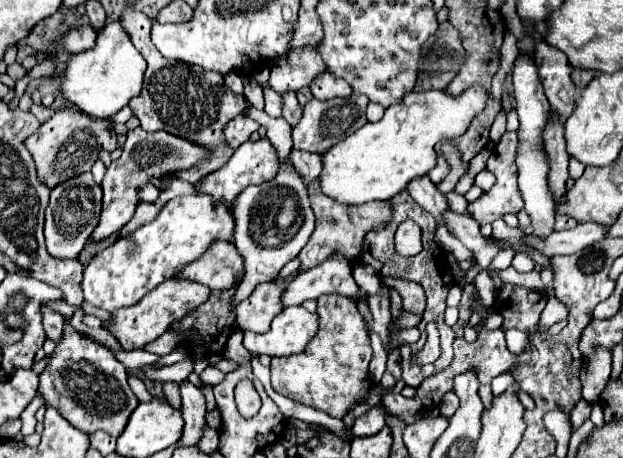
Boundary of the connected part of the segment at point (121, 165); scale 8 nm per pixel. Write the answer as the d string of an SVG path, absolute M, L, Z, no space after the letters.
M136 127L134 131L128 131L128 139L124 143L124 151L120 159L112 161L104 175L104 207L102 207L102 217L98 227L94 229L92 237L96 241L110 237L114 231L124 227L128 219L134 215L140 197L138 189L150 179L168 179L174 171L184 171L190 167L196 167L198 163L210 159L210 151L202 147L200 143L194 143L190 139L182 139L178 135L170 135L166 131L154 131L148 133L142 127Z

